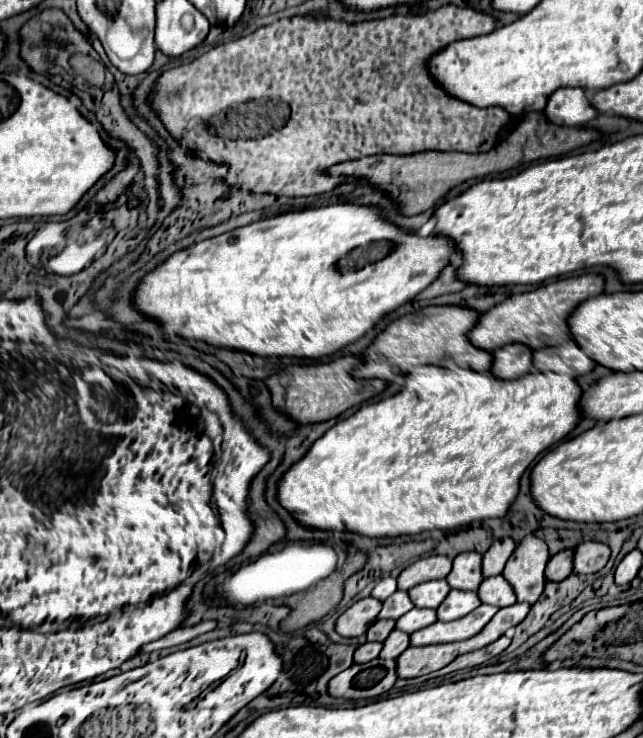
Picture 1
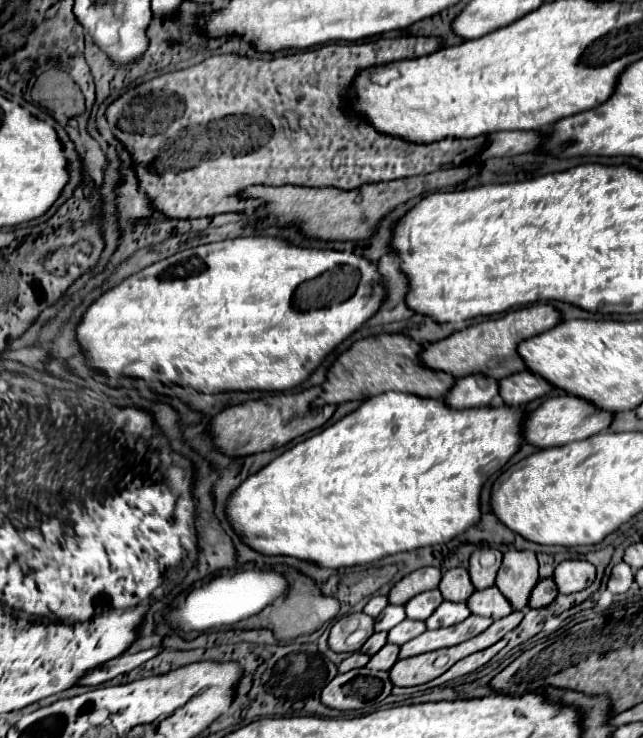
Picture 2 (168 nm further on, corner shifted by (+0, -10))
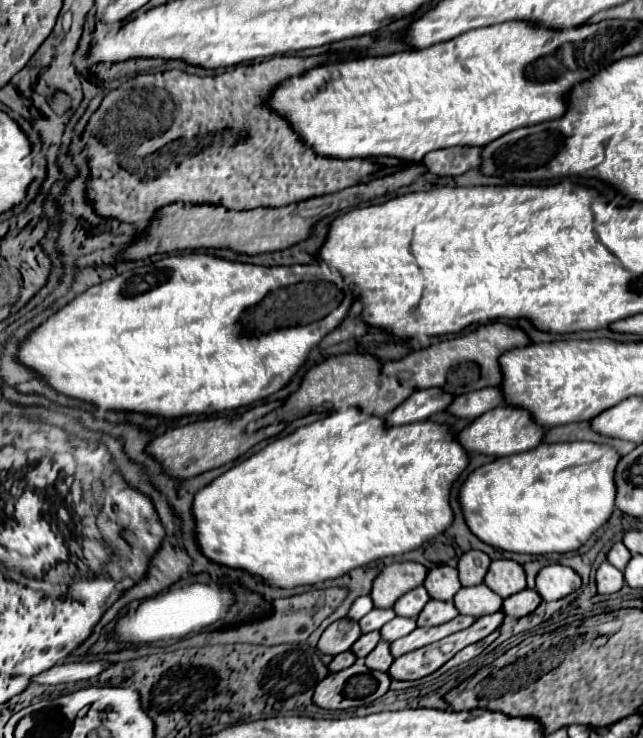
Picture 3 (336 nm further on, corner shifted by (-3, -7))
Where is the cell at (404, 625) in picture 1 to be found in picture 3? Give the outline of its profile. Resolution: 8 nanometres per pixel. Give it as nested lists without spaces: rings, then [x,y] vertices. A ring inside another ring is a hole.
[[[394,618],[390,622],[386,622],[382,628],[380,628],[380,636],[382,640],[386,642],[392,642],[392,640],[398,640],[406,634],[410,634],[412,630],[416,628],[416,620],[414,618]]]

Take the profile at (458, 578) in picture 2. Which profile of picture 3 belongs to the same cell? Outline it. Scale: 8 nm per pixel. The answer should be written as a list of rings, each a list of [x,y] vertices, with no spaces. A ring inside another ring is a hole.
[[[452,566],[430,568],[422,586],[434,600],[452,600],[454,594],[462,588],[458,584],[458,570]]]

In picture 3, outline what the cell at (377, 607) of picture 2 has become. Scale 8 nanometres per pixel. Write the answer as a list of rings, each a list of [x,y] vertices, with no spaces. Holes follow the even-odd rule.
[[[358,596],[354,602],[352,602],[352,606],[350,606],[350,610],[348,610],[348,618],[350,620],[360,620],[364,614],[368,614],[372,610],[372,604],[370,604],[370,598],[368,596]]]

